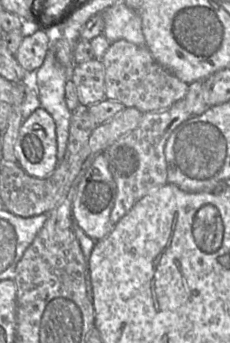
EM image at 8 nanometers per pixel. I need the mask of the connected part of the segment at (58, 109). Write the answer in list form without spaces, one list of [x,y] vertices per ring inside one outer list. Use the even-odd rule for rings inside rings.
[[[54,47],[49,48],[43,64],[36,70],[40,108],[46,110],[56,125],[57,158],[60,161],[66,150],[71,111],[65,102],[65,85],[71,68],[62,66],[56,59]]]

